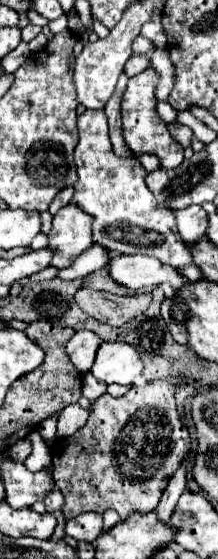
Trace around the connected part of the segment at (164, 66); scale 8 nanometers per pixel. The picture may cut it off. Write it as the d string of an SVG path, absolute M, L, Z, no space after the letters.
M156 49L152 59L150 59L150 67L156 69L160 81L158 81L158 87L156 87L156 97L166 101L172 87L174 87L174 67L170 63L170 57L168 57L168 51L166 49Z

